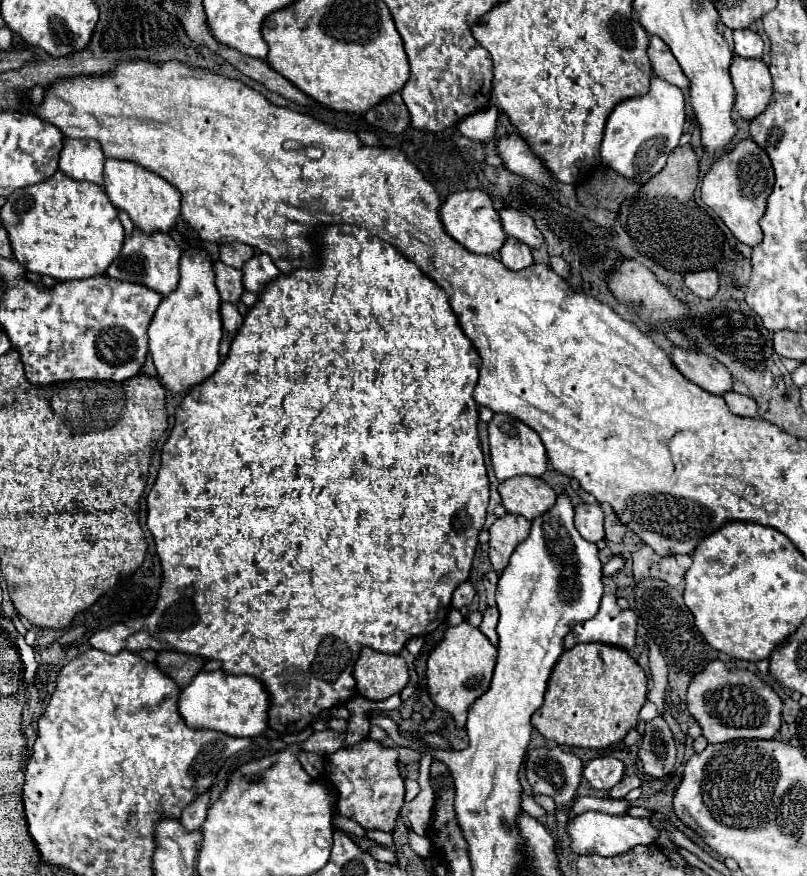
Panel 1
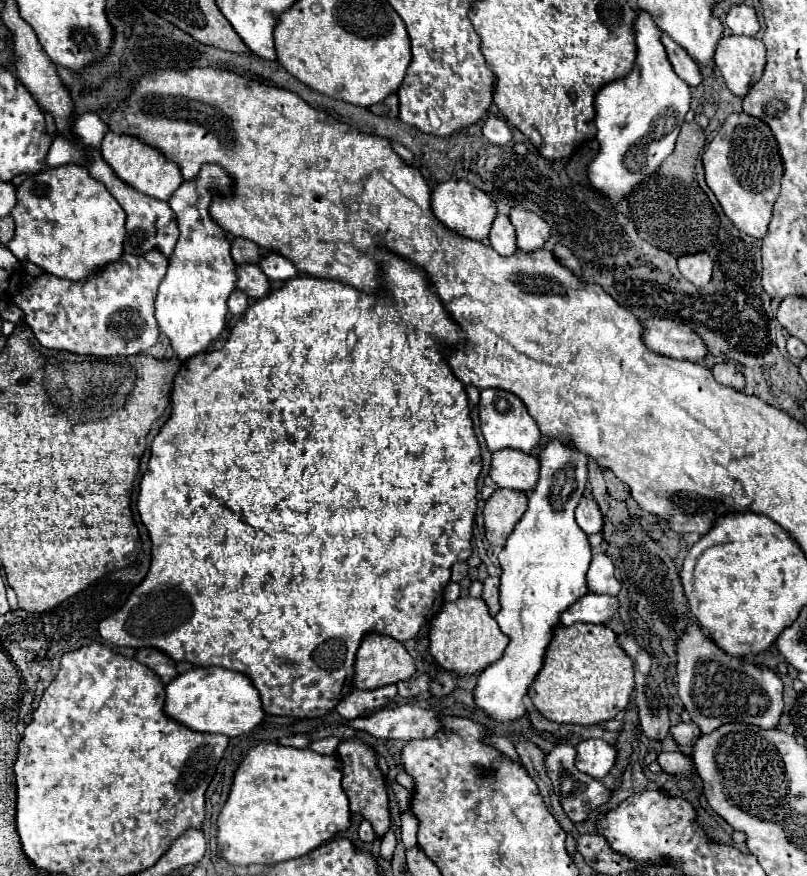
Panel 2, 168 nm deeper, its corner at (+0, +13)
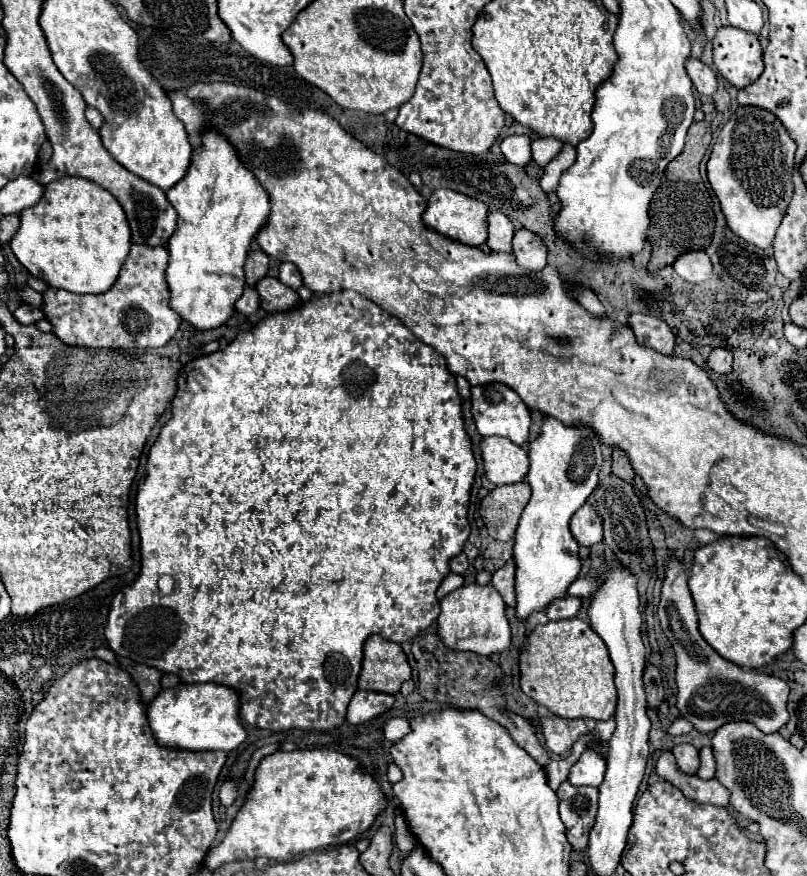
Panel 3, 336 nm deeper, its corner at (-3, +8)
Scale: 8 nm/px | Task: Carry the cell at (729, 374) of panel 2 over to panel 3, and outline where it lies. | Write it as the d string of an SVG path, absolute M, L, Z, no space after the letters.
M714 347L708 355L708 367L716 373L730 373L732 369L732 353L728 353L724 347Z

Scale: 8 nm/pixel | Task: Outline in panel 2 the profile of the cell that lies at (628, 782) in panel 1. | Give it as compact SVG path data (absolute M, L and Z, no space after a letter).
M663 752L657 758L657 764L663 768L667 774L677 774L677 772L691 772L693 762L685 758L681 752Z

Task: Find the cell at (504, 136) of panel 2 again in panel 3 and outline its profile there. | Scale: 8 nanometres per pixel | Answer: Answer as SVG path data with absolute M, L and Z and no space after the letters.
M512 135L506 137L502 143L502 153L508 163L514 163L518 167L526 167L532 163L532 149L530 149L530 137L526 135Z

